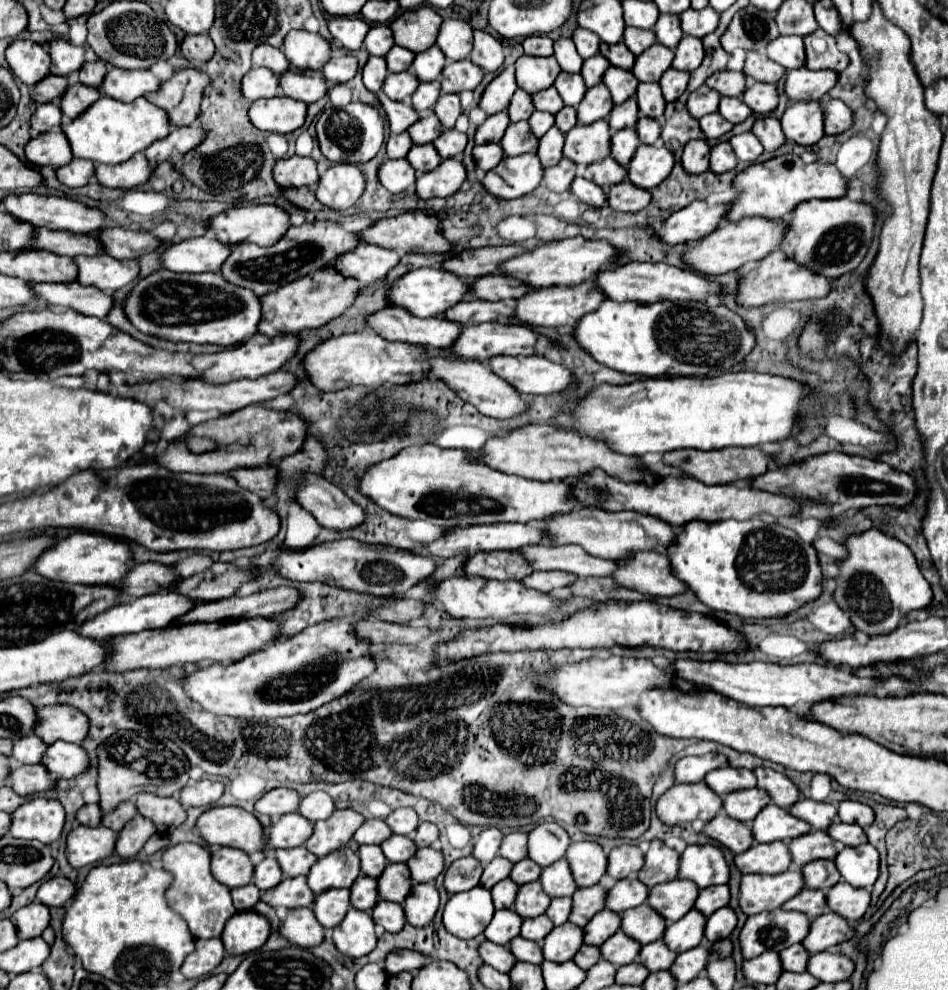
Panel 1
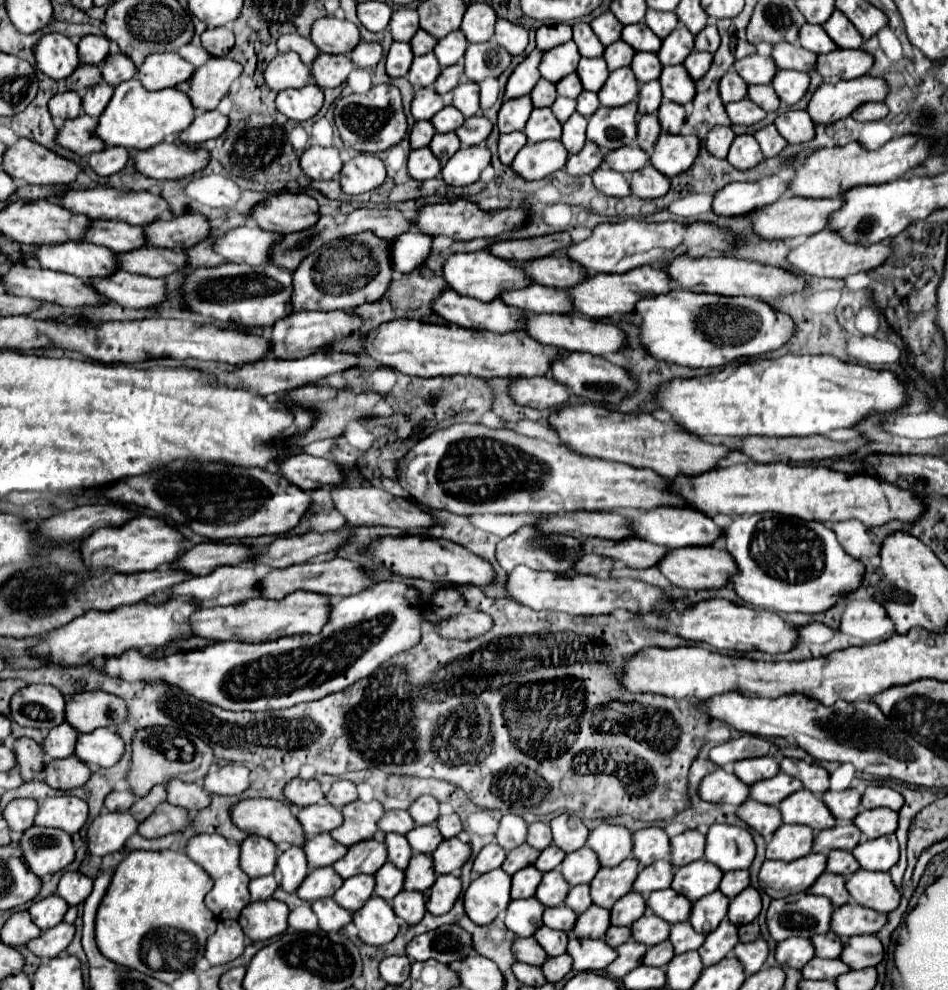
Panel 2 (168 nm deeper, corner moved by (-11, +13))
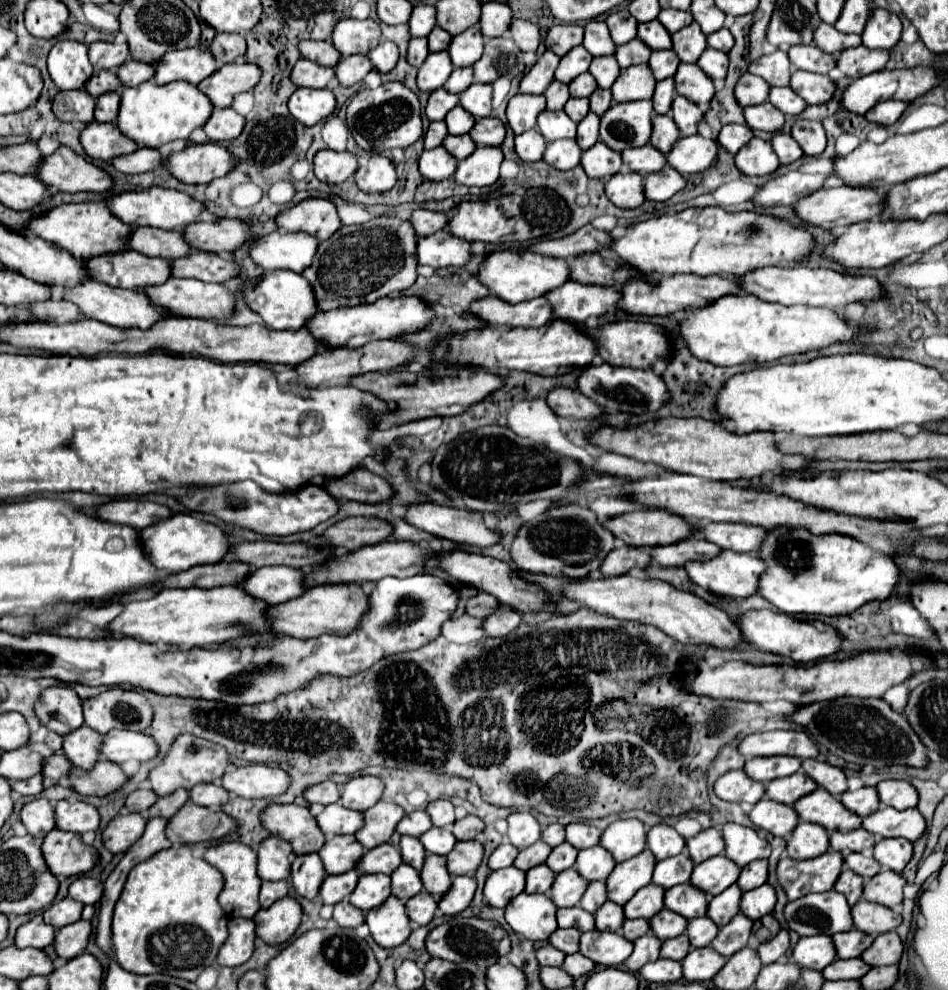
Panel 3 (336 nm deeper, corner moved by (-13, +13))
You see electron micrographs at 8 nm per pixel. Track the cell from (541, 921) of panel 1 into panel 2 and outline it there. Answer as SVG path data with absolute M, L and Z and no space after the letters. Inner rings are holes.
M557 905L557 907L549 907L543 911L543 923L549 929L559 929L559 931L569 931L573 929L573 921L577 919L577 913L573 913L569 907L565 905Z

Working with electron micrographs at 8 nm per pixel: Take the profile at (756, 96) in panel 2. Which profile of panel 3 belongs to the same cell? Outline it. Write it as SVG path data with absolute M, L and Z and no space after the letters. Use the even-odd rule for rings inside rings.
M773 87L769 93L769 101L785 115L801 115L809 105L803 101L791 87Z

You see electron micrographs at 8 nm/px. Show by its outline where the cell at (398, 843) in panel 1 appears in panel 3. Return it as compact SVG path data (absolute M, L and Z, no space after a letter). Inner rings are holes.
M437 827L429 829L419 839L423 841L423 847L427 849L427 855L447 855L447 853L451 853L451 849L457 843L451 829L437 829Z

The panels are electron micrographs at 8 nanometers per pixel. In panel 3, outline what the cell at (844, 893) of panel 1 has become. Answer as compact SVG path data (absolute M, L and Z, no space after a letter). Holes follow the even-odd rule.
M881 871L865 885L865 899L885 905L885 907L897 907L903 901L903 887L907 885L905 877L895 871Z

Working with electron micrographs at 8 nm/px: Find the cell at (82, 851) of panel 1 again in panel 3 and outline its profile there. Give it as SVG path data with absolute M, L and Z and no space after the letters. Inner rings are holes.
M139 813L117 815L103 831L103 843L111 853L125 853L145 833L147 819Z

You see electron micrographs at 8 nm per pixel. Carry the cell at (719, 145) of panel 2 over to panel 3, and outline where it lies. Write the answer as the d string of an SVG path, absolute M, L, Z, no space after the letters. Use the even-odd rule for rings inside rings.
M729 123L721 129L719 133L719 145L725 147L729 153L737 153L743 145L747 145L749 141L753 139L753 131L747 127L747 125L735 125L735 123Z

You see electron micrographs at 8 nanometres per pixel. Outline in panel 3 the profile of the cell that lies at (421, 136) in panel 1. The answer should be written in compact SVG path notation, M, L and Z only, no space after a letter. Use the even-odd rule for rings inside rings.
M457 105L455 109L451 109L451 113L447 113L445 123L451 135L465 135L475 125L475 117L469 111L465 111L461 105Z

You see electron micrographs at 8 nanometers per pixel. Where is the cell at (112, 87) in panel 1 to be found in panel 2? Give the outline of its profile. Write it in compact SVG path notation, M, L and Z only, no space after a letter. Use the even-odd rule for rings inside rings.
M157 53L145 57L137 67L137 79L147 91L159 91L165 87L175 87L193 73L193 65L181 59L177 53Z

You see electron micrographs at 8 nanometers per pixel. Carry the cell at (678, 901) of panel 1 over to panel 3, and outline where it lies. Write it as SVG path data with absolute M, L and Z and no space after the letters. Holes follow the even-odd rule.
M717 855L717 857L711 857L703 863L699 863L693 869L691 883L695 883L709 897L715 897L717 893L721 893L729 885L733 885L739 879L739 875L741 875L739 865L735 865L725 855Z

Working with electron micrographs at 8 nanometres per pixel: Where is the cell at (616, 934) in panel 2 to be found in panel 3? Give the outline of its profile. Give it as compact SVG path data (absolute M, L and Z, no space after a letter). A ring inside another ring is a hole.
M627 919L621 927L621 933L629 939L629 941L635 941L643 935L647 935L651 931L651 925L647 919Z

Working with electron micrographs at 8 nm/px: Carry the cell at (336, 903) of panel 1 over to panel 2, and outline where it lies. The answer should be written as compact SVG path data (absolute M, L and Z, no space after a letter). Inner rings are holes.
M357 875L357 877L349 877L343 881L341 889L335 891L333 899L337 905L341 905L343 909L355 913L357 909L361 909L361 905L373 895L373 887L375 887L375 877L373 875Z

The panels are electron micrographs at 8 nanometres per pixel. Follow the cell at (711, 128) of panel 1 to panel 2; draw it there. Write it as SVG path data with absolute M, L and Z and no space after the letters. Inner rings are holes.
M749 99L727 103L725 111L727 111L731 123L743 123L743 125L755 125L757 121L761 121L765 117L765 111L757 105L753 105L753 101L749 101Z

